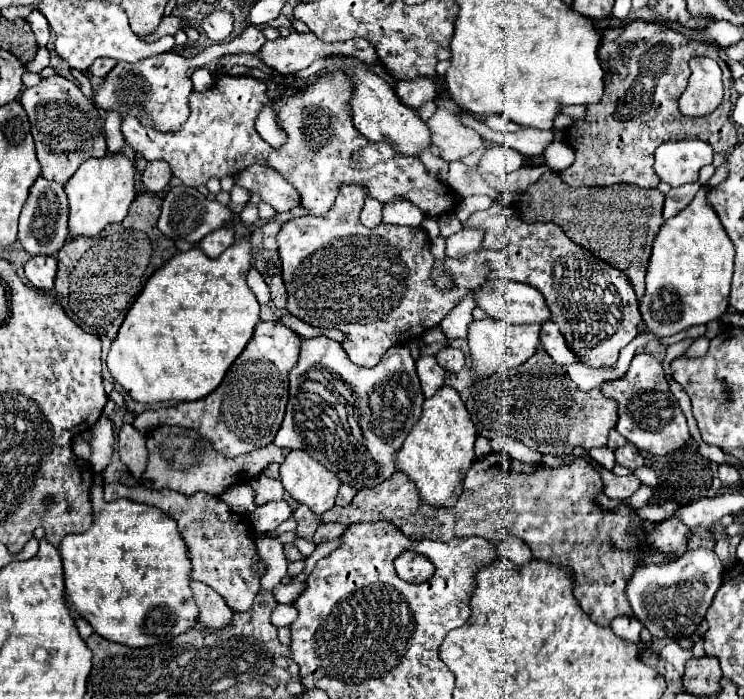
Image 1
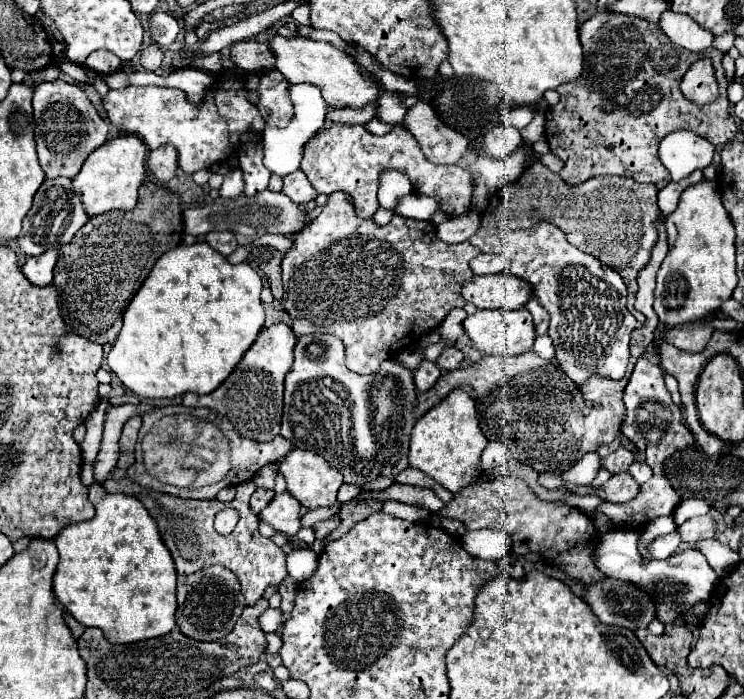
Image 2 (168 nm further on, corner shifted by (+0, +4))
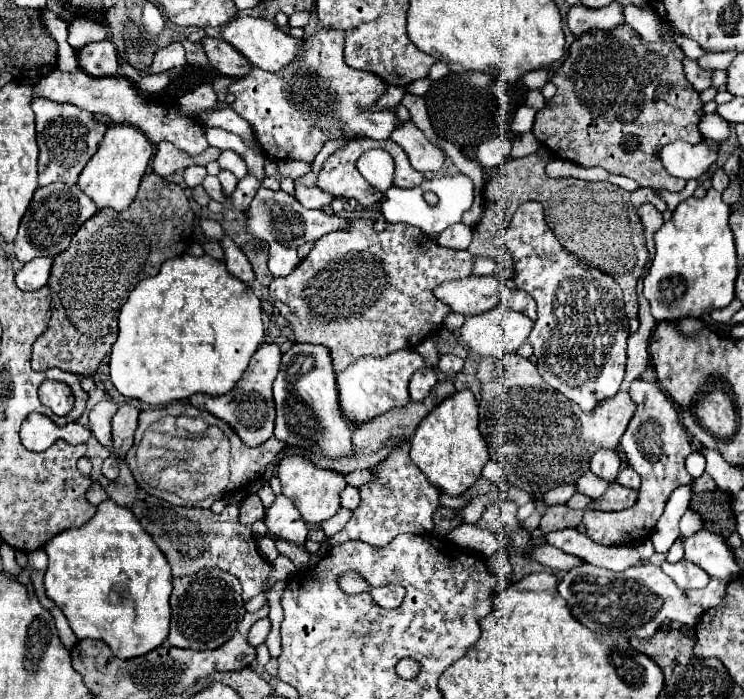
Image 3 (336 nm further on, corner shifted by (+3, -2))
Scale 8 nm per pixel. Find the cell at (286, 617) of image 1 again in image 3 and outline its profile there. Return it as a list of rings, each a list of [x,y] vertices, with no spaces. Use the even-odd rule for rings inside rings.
[[[259,619],[253,627],[251,627],[251,631],[249,631],[249,641],[251,641],[251,645],[261,645],[261,643],[265,643],[265,639],[267,639],[267,635],[269,635],[269,629],[271,629],[271,621],[269,619]]]

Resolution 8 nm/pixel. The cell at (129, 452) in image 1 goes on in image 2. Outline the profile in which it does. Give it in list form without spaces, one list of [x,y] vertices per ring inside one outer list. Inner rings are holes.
[[[130,417],[124,427],[122,427],[122,435],[120,435],[120,459],[118,459],[118,469],[128,469],[130,465],[134,465],[134,445],[138,441],[138,429],[142,425],[140,417]]]

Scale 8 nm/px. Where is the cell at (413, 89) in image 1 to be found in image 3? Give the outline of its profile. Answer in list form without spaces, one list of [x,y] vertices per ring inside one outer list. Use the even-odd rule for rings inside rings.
[[[321,29],[311,39],[307,39],[307,49],[303,49],[303,57],[283,69],[283,73],[267,73],[259,67],[253,67],[251,75],[237,79],[231,89],[233,103],[231,107],[255,129],[259,143],[263,145],[269,159],[303,159],[313,161],[321,151],[323,143],[339,137],[369,137],[369,139],[389,139],[391,131],[397,127],[397,117],[389,109],[371,109],[377,97],[385,91],[385,83],[373,73],[351,69],[343,61],[343,33]]]

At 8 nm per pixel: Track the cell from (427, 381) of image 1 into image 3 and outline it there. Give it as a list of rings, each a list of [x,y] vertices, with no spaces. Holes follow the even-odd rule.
[[[419,369],[413,373],[411,381],[409,381],[409,395],[411,395],[411,401],[423,401],[431,387],[437,383],[437,375],[433,369]]]

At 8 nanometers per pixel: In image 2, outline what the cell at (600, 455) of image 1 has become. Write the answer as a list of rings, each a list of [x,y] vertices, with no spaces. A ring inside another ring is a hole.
[[[588,453],[580,459],[580,463],[576,463],[570,471],[566,471],[562,475],[562,479],[568,483],[576,483],[576,485],[590,485],[590,481],[596,477],[598,469],[600,469],[598,455]]]

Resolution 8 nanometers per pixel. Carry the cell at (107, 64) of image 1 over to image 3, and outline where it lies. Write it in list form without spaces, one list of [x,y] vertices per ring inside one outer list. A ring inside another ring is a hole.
[[[99,41],[85,45],[79,53],[79,67],[93,77],[113,77],[119,69],[119,55],[111,41]]]

